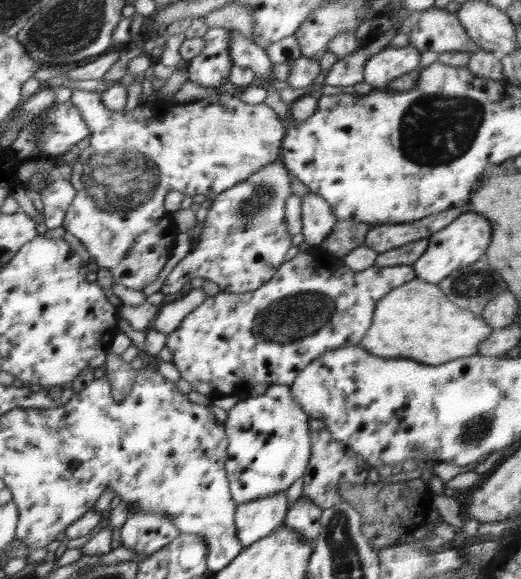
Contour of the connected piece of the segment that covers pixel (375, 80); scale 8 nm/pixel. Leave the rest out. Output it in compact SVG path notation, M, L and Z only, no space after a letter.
M391 45L375 53L365 62L364 81L374 90L391 91L389 89L391 82L419 69L420 55L421 52L411 45L405 47Z

